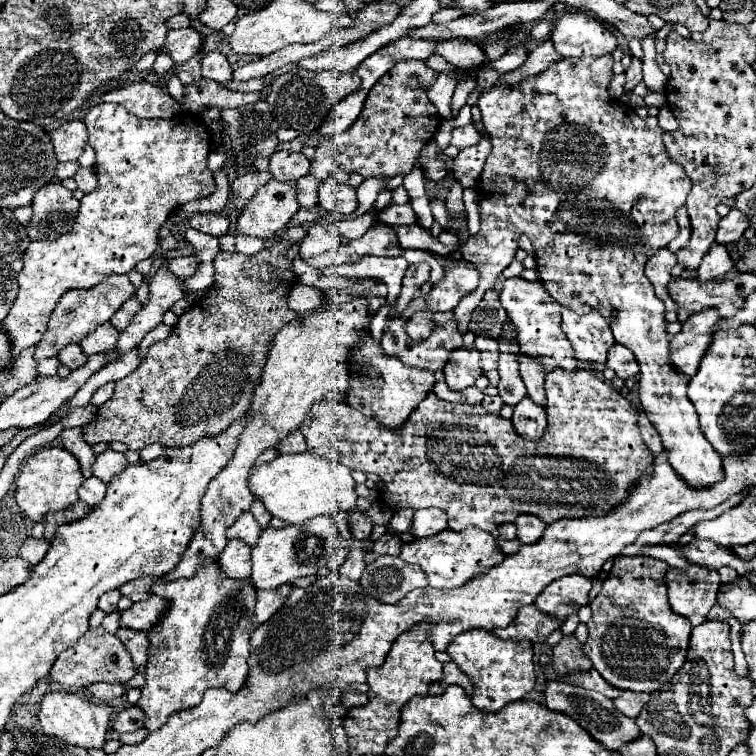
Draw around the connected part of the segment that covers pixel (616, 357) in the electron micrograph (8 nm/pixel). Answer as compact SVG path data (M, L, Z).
M613 345L607 357L607 365L617 373L617 377L627 379L627 377L635 377L639 373L639 365L635 361L635 355L623 347L623 345Z

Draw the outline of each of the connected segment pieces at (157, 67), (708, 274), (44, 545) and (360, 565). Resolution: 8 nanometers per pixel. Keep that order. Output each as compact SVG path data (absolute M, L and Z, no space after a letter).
M159 53L159 57L157 57L157 61L155 61L155 65L153 65L153 71L159 75L159 77L163 77L163 75L167 75L169 71L173 69L173 61L169 59L169 55L167 53Z
M711 245L707 255L703 257L699 265L699 281L711 281L719 275L725 275L733 267L733 259L729 257L729 251L725 245Z
M29 537L21 545L21 549L19 549L19 557L25 559L25 561L29 561L29 565L37 565L45 557L47 551L49 551L49 543L45 539L33 539L33 537Z
M353 543L349 547L349 555L345 559L345 563L341 566L341 573L345 573L349 579L359 579L363 575L363 569L365 569L365 549L361 547L360 543Z

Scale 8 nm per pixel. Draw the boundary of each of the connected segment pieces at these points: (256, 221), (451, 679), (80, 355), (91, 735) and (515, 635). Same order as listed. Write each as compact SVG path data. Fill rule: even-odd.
M271 179L245 205L237 221L237 233L269 239L281 231L297 211L299 203L295 183L279 183Z
M449 661L449 663L445 663L443 665L443 681L447 683L447 685L451 685L451 683L455 683L455 685L459 685L459 687L463 687L465 689L465 695L467 697L471 697L471 689L473 689L473 683L469 681L469 677L453 663L453 661Z
M67 345L67 347L63 347L61 351L59 351L59 361L63 363L63 365L67 365L71 371L73 369L79 369L81 365L85 365L85 361L87 361L87 355L83 353L83 349L81 349L81 345Z
M65 689L45 693L45 697L39 705L39 721L41 721L43 731L47 735L55 735L55 737L59 737L59 739L63 739L71 745L79 745L79 747L85 747L85 749L89 749L89 747L101 749L103 747L111 713L113 713L113 709L109 705L89 701L85 695L71 693L71 691L65 691Z
M525 605L523 609L519 609L517 619L511 625L507 625L505 629L493 629L493 633L503 639L527 639L531 643L543 643L561 625L563 621L549 617L547 613L535 609L535 605Z

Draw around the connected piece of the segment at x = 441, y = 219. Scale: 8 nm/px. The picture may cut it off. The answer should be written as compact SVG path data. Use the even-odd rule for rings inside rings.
M433 199L431 201L431 211L433 211L433 217L435 217L435 221L439 223L441 229L449 229L449 213L445 209L445 201Z

